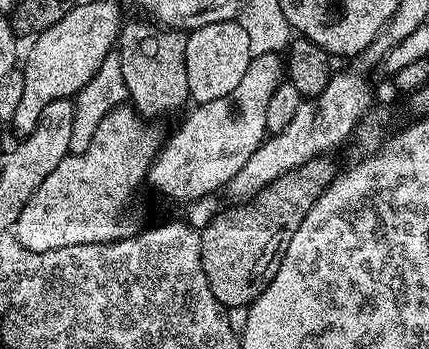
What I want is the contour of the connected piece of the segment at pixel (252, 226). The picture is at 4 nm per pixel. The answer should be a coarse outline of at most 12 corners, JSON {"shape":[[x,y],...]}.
{"shape":[[327,155],[199,229],[225,309],[266,290],[338,175]]}

